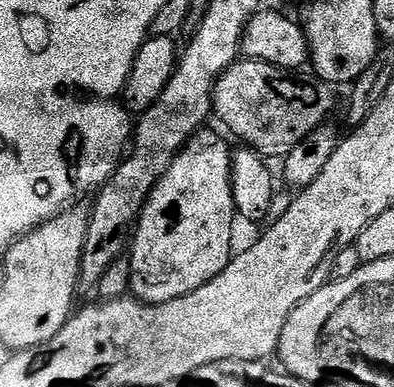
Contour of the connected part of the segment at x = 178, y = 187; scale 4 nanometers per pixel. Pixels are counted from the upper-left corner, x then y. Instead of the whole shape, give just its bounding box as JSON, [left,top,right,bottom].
[128,131,238,304]

